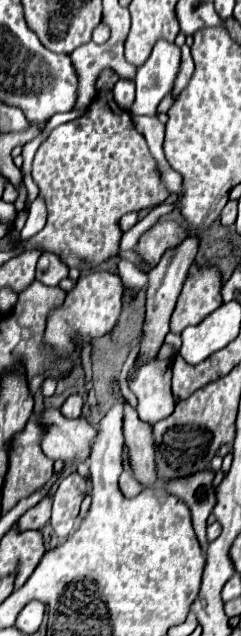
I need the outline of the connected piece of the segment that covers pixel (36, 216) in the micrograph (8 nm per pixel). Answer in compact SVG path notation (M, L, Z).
M36 198L30 206L30 218L26 220L26 226L22 228L22 236L28 238L28 236L34 236L36 232L40 232L40 228L44 228L46 224L46 206L44 206L44 200Z

